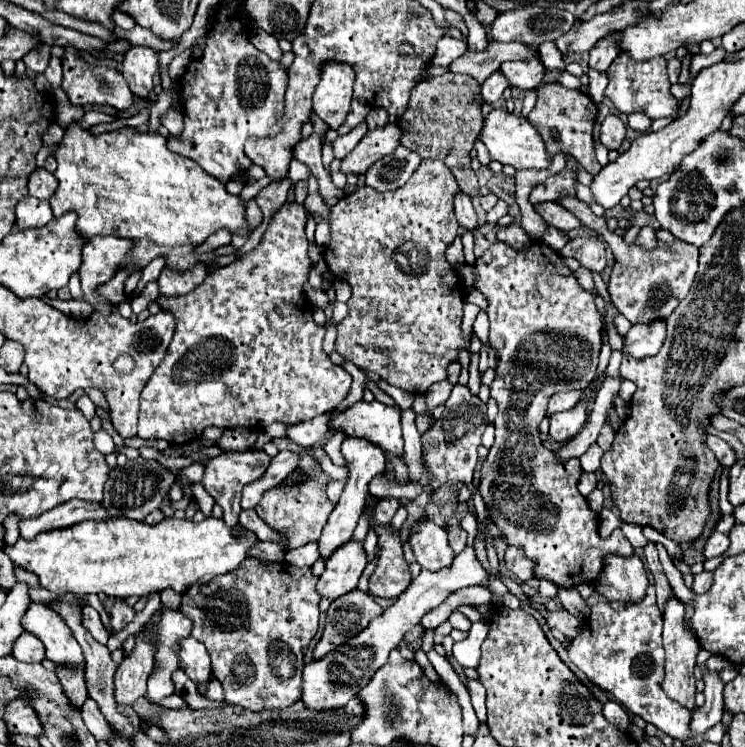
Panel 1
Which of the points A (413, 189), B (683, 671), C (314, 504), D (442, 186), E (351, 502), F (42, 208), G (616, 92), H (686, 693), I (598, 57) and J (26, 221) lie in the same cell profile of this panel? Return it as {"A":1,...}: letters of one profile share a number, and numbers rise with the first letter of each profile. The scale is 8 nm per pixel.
{"A":1,"B":2,"C":3,"D":1,"E":4,"F":5,"G":6,"H":2,"I":7,"J":5}

